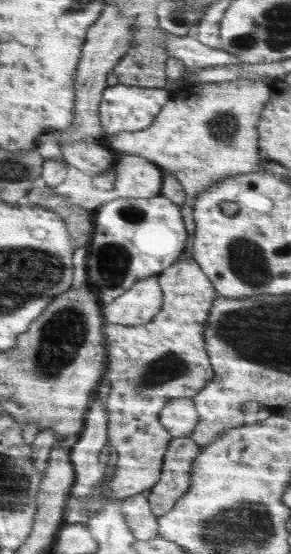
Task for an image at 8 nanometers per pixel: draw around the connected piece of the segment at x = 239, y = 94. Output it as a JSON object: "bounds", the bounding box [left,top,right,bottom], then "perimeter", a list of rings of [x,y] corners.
{"bounds":[110,79,270,230],"perimeter":[[[239,79],[219,84],[208,84],[195,88],[190,99],[175,100],[170,98],[156,115],[150,127],[141,131],[124,131],[110,137],[110,146],[120,153],[140,156],[158,165],[162,172],[170,172],[176,175],[186,194],[186,200],[182,205],[182,214],[185,218],[186,230],[193,228],[192,210],[194,200],[200,192],[208,190],[212,184],[230,178],[230,176],[242,176],[244,172],[256,172],[262,164],[262,151],[258,146],[257,124],[260,120],[260,112],[270,99],[270,86],[263,82],[253,82],[250,79]]]}

